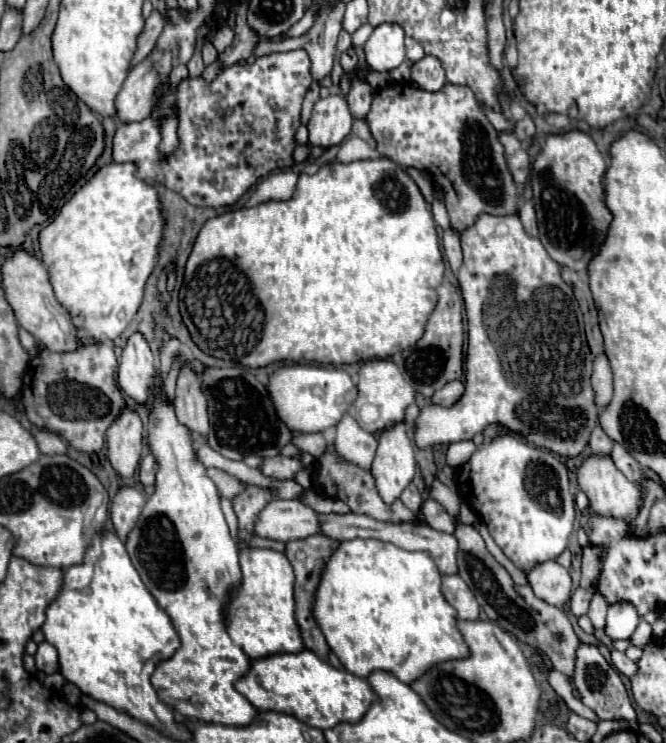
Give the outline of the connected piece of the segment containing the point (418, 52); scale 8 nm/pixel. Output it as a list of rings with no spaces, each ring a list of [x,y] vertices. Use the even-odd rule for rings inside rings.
[[[405,37],[405,49],[407,49],[407,59],[409,60],[409,66],[419,61],[419,59],[423,59],[425,57],[425,51],[423,51],[423,47],[413,39],[413,37]]]

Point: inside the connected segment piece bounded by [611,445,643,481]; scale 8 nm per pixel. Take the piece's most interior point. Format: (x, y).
(628, 465)

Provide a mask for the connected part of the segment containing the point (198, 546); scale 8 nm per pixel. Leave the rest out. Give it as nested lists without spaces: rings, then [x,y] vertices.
[[[151,387],[151,397],[153,407],[147,423],[147,441],[159,469],[155,473],[155,491],[147,497],[135,527],[129,531],[125,547],[141,581],[155,597],[157,605],[169,615],[181,639],[181,647],[173,653],[173,657],[157,663],[151,685],[155,687],[159,699],[165,705],[169,705],[187,719],[243,727],[249,725],[249,721],[253,721],[257,713],[257,709],[239,691],[235,693],[235,681],[249,671],[249,657],[239,645],[233,643],[223,625],[223,605],[227,601],[227,593],[241,581],[237,545],[233,547],[233,539],[221,511],[219,491],[209,479],[207,467],[197,457],[189,427],[179,423],[173,399],[169,399],[163,389],[155,387]]]

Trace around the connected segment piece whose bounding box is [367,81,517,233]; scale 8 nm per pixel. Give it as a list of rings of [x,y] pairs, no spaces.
[[[409,81],[391,83],[385,89],[379,89],[373,95],[373,105],[369,115],[369,129],[377,141],[377,149],[403,169],[415,167],[425,169],[433,175],[433,183],[445,191],[445,205],[451,217],[451,227],[461,233],[465,227],[473,225],[477,215],[509,215],[517,213],[517,187],[511,177],[511,171],[505,161],[503,145],[497,141],[495,127],[483,115],[471,89],[461,85],[445,83],[441,91],[429,93],[419,87],[413,87]]]

